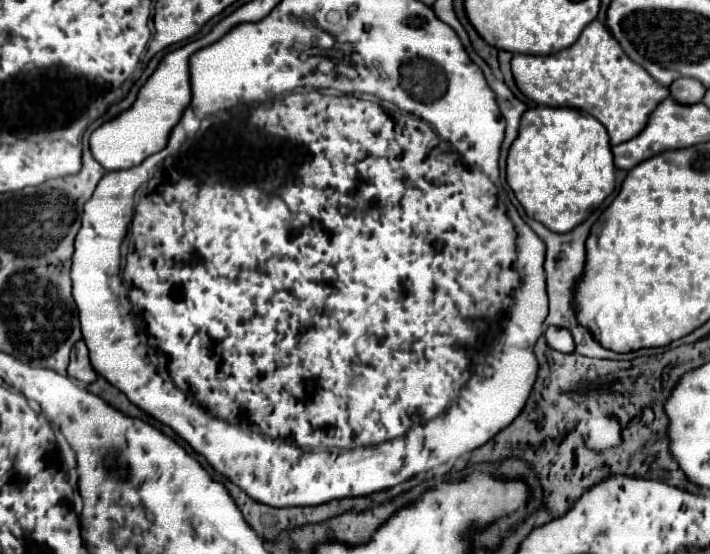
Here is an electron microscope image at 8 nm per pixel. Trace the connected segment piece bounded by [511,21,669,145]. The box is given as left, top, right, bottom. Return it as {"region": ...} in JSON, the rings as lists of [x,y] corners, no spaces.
{"region":[[[591,21],[581,37],[559,53],[545,57],[513,55],[511,71],[521,93],[537,105],[577,107],[593,115],[609,131],[611,145],[637,137],[645,129],[655,107],[669,97],[669,89],[659,85],[641,65],[631,61],[599,21]]]}

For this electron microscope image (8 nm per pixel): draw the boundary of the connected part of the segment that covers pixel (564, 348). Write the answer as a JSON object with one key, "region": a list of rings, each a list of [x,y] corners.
{"region":[[[547,327],[545,331],[545,341],[549,347],[553,347],[555,351],[559,353],[571,353],[575,347],[573,347],[573,337],[569,335],[569,331],[561,329],[561,327]]]}

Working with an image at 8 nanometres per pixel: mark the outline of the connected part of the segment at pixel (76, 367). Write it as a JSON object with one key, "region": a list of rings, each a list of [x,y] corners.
{"region":[[[83,341],[75,343],[75,349],[71,353],[71,363],[67,369],[69,377],[75,377],[83,383],[93,383],[97,379],[97,373],[93,371],[91,363],[89,363],[89,355],[87,355],[87,347]]]}

